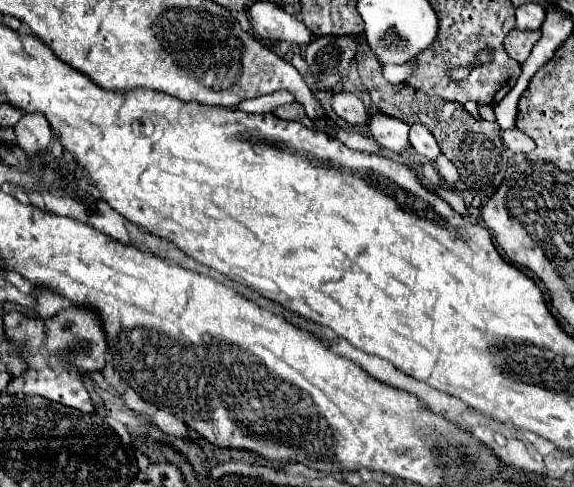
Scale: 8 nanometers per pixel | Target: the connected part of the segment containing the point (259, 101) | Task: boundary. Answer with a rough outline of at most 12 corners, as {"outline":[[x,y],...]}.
{"outline":[[287,90],[245,100],[245,112],[273,112],[277,106],[295,102]]}

